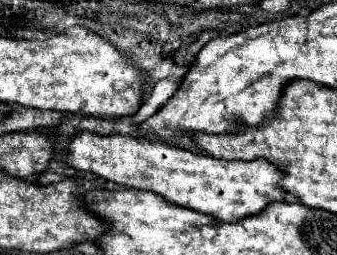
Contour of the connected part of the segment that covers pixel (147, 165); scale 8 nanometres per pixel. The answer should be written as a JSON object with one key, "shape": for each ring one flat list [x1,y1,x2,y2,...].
{"shape":[[82,131,70,139,64,163,78,171,88,171,116,185,144,189,162,195,166,201,212,215,232,223,256,215,268,203,282,201,284,191,276,185,284,175,266,159,220,161,204,153,190,153,164,141,132,135,96,135]]}

